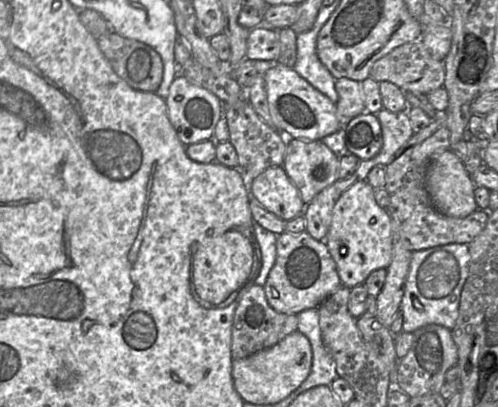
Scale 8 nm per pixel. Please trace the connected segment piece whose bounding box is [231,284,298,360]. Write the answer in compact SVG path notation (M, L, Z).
M254 284L242 295L234 312L231 341L232 360L245 358L270 348L296 331L297 328L297 316L277 312L269 305L264 287Z

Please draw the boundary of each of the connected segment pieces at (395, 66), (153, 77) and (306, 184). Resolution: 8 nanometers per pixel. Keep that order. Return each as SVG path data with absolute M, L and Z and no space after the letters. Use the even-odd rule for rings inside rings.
M421 38L396 47L390 53L377 60L371 67L370 77L378 83L388 81L404 92L428 94L444 86L445 66L443 61L432 57Z
M114 31L97 39L114 72L132 89L155 92L163 79L163 62L150 46Z
M287 138L282 166L288 178L297 187L302 201L309 204L318 193L338 180L340 158L321 140Z

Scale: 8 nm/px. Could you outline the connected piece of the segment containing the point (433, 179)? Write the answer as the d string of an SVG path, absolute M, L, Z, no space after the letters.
M450 149L435 154L426 170L426 187L435 209L448 217L464 218L478 209L475 198L475 183L465 164Z

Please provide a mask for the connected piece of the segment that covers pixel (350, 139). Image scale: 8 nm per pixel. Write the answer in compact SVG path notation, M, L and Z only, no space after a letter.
M364 112L353 118L345 127L345 144L349 153L360 160L376 156L383 144L377 115Z

